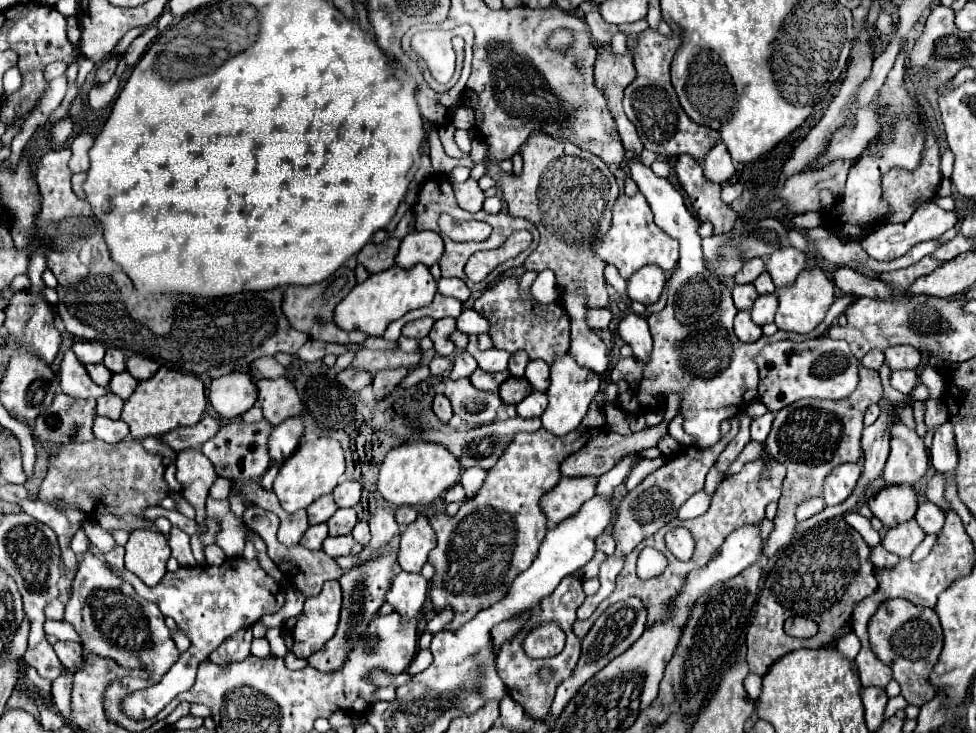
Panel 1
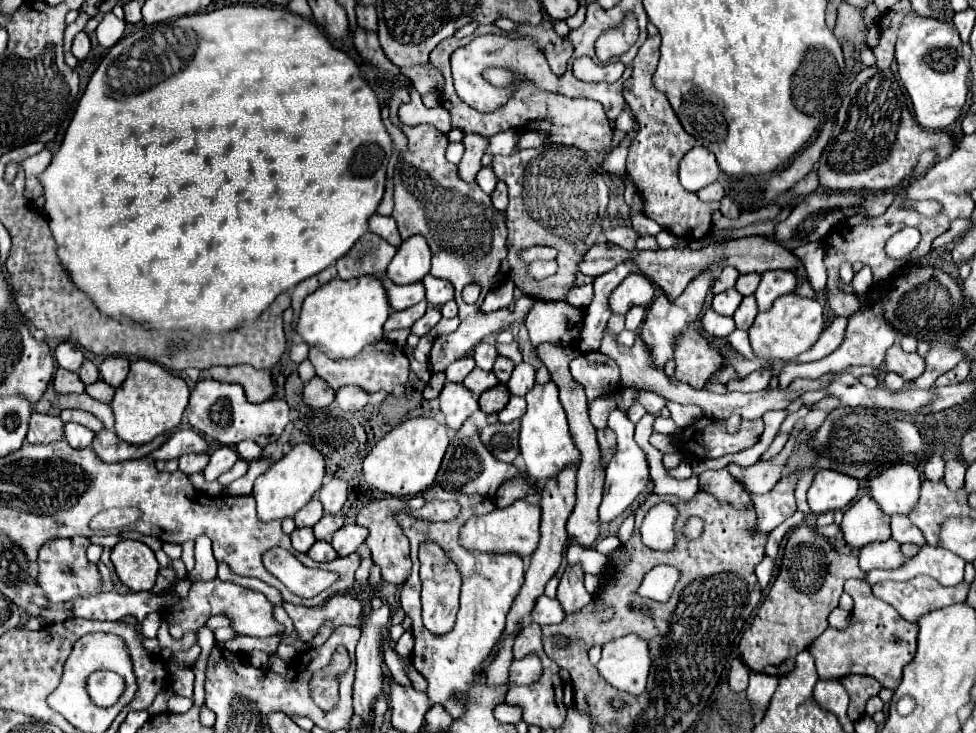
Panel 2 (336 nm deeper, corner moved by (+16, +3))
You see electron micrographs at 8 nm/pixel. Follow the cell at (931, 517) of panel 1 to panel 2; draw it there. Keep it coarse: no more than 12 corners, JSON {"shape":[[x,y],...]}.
{"shape":[[892,516],[892,538],[898,544],[924,546],[924,536],[908,516]]}

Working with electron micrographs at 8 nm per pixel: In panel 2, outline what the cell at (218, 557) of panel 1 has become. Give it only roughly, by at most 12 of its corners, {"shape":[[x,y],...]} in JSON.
{"shape":[[184,454],[180,470],[188,476],[202,472],[210,456]]}

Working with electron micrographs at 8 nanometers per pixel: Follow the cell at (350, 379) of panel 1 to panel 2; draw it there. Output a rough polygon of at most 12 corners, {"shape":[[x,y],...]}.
{"shape":[[318,376],[304,386],[304,404],[326,408],[334,390]]}

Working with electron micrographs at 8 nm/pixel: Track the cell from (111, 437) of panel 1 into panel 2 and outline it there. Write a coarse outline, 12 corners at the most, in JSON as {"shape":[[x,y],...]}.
{"shape":[[64,424],[64,438],[74,448],[90,446],[94,432]]}

